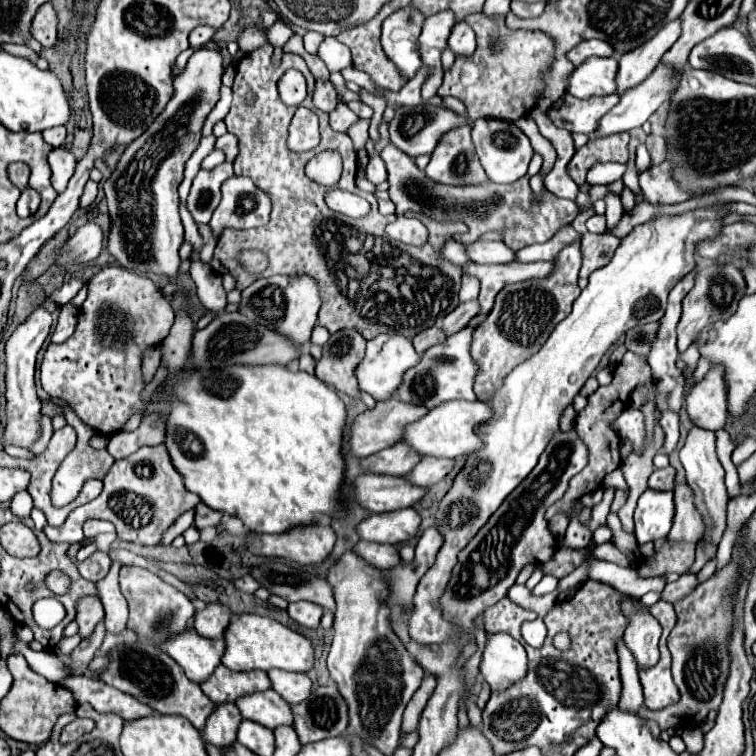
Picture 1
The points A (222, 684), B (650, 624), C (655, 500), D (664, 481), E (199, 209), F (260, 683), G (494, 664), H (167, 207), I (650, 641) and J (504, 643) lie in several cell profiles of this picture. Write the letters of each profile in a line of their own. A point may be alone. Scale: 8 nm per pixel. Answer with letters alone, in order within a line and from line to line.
A F
B I
C
D
E
G J
H

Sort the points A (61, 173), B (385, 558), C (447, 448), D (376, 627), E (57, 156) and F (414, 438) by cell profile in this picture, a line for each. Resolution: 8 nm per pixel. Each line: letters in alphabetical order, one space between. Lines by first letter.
A E
B
C F
D

